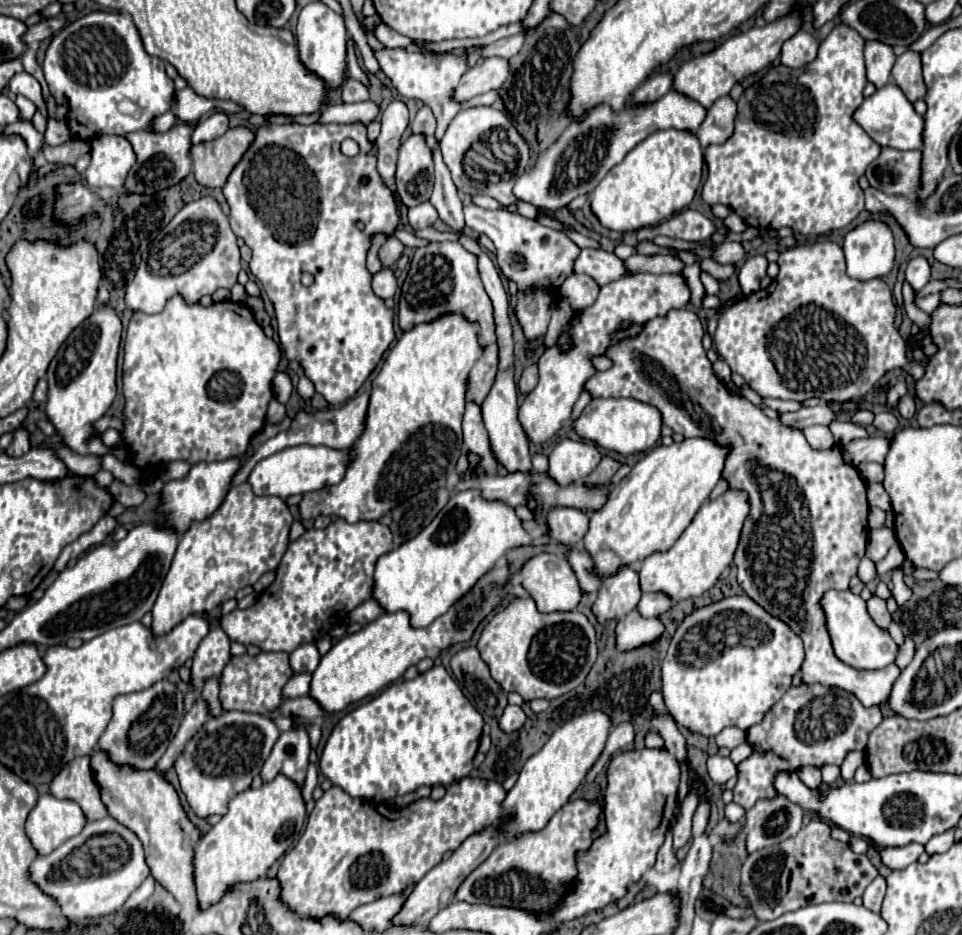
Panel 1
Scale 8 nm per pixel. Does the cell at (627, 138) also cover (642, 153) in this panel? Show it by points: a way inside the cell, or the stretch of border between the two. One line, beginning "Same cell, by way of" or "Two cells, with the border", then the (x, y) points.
Two cells, with the border (607, 174), (612, 167), (619, 165), (624, 160), (624, 157), (638, 143), (644, 141), (648, 135), (656, 131), (673, 128)

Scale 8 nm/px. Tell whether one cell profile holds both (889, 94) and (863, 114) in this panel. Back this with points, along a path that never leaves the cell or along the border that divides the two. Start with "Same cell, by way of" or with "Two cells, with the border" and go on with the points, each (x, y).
Same cell, by way of (876, 106)

